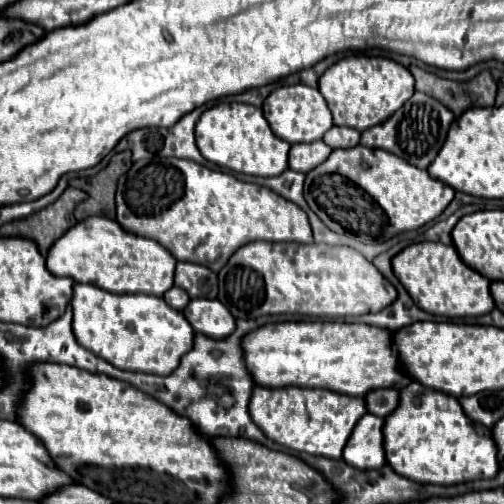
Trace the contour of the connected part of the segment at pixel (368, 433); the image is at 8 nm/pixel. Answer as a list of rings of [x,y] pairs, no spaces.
[[[374,414],[360,418],[344,446],[342,460],[360,470],[382,468],[386,464],[382,452],[382,418]]]

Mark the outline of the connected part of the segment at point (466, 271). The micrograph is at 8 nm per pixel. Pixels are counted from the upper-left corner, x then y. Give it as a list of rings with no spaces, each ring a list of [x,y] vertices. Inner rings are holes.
[[[420,242],[406,246],[394,256],[392,268],[410,298],[430,314],[446,318],[466,318],[484,316],[494,310],[490,280],[466,266],[454,246],[446,246],[440,242]]]

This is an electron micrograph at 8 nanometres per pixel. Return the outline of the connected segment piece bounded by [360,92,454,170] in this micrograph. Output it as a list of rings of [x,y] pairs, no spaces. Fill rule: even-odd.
[[[414,92],[414,96],[398,112],[394,112],[394,116],[390,116],[386,122],[378,126],[364,130],[360,144],[366,148],[380,148],[380,150],[392,152],[402,160],[406,160],[408,164],[414,164],[416,168],[426,170],[430,162],[436,158],[438,150],[442,148],[452,120],[454,120],[454,114],[444,104],[440,104],[432,96],[426,96],[424,92]]]

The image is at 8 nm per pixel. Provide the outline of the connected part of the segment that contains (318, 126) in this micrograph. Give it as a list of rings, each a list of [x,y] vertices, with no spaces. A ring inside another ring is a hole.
[[[294,84],[294,86],[282,86],[276,88],[262,106],[262,112],[272,128],[272,132],[276,136],[280,136],[282,140],[296,144],[296,142],[316,142],[324,136],[324,132],[328,132],[334,124],[332,124],[332,114],[322,98],[322,94],[306,84]]]

